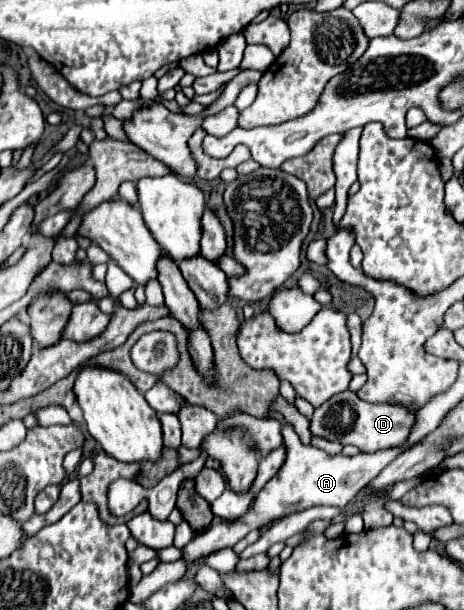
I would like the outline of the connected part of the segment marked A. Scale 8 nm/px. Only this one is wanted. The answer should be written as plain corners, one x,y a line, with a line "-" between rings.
283,426
283,444
287,450
287,458
279,472
265,484
265,488
257,494
253,500
253,506
249,512
233,522
217,522
211,524
205,532
199,532
185,548
183,554
187,560
195,560
197,556
215,552
219,548
231,548
235,546
243,536
247,536
255,528
267,526
273,520
281,520
281,516
289,516
289,512
301,512
301,508
311,506
337,506
345,510
351,500
365,488
387,464
391,464
399,454
403,454
409,448
385,448
377,452
359,452
355,456
329,456
323,450
317,450
313,446
303,446
293,432
291,426

